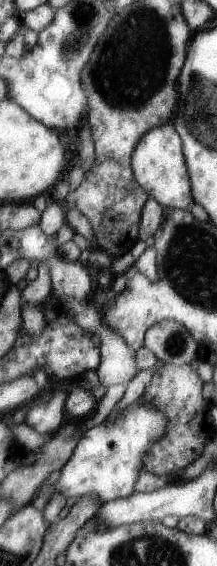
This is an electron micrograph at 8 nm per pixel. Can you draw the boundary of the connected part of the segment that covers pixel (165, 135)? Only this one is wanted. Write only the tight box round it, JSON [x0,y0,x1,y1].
[132,123,193,209]

